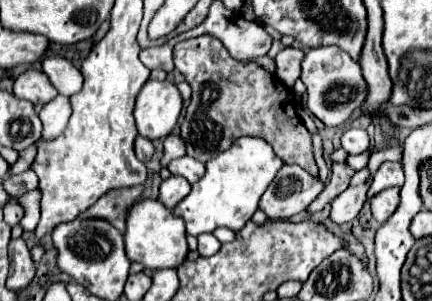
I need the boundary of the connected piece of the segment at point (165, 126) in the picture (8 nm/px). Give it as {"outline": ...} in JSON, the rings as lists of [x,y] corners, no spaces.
{"outline":[[[148,79],[136,99],[136,125],[138,133],[146,139],[166,137],[182,111],[182,97],[172,81]]]}

